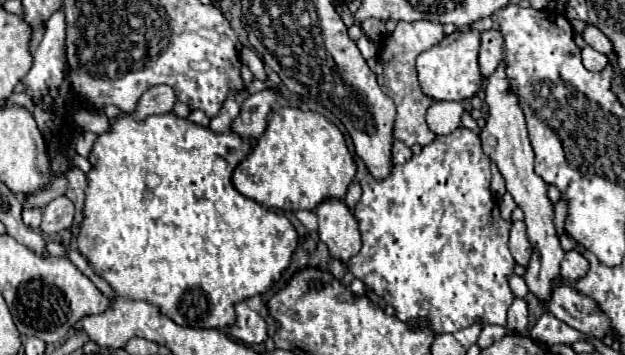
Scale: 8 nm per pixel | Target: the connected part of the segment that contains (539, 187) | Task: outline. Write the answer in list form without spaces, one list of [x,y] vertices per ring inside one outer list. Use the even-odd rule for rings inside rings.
[[[504,63],[488,77],[486,81],[486,103],[488,103],[488,119],[482,129],[482,149],[484,153],[498,165],[502,177],[506,179],[506,189],[514,197],[516,205],[524,211],[524,221],[528,227],[528,241],[532,245],[532,259],[526,269],[526,285],[532,295],[544,305],[550,301],[554,289],[560,281],[560,263],[564,257],[564,249],[560,247],[558,235],[554,231],[554,203],[548,199],[548,185],[540,181],[534,171],[534,153],[528,141],[524,113],[518,107],[516,95],[510,91],[508,79],[504,77]]]

